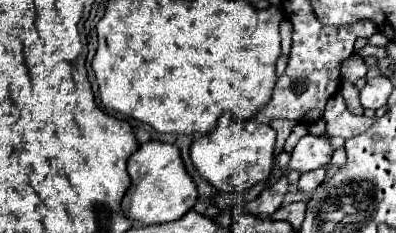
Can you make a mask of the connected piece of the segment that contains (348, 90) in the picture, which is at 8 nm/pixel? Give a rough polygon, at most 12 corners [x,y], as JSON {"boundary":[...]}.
{"boundary":[[351,83],[341,85],[341,95],[353,115],[363,115],[359,91]]}

